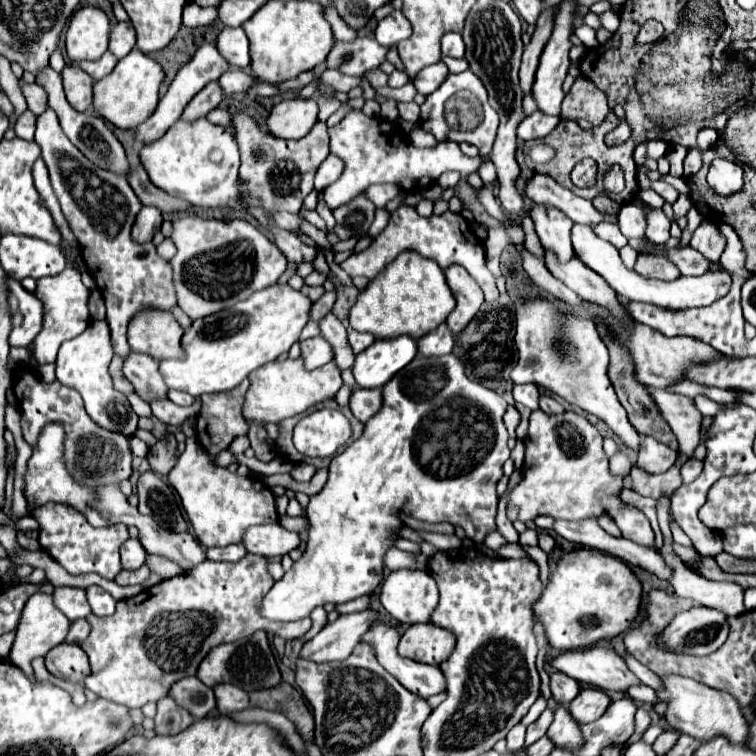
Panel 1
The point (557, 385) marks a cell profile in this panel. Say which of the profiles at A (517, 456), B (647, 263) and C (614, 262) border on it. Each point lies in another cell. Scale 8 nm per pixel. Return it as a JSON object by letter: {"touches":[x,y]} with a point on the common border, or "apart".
{"A":"apart","B":"apart","C":"apart"}

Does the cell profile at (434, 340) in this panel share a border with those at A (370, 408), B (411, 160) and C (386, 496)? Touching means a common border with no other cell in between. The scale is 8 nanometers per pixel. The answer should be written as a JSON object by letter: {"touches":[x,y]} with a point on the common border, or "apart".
{"A":"apart","B":"apart","C":{"touches":[434,355]}}

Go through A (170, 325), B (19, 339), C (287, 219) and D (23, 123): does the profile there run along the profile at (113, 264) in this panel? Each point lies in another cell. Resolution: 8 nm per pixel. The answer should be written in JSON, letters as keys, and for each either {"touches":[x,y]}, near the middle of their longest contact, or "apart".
{"A":{"touches":[134,316]},"B":"apart","C":"apart","D":{"touches":[35,128]}}

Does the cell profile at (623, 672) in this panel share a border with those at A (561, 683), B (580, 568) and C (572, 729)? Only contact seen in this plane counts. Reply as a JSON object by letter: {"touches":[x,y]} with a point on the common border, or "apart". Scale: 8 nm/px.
{"A":{"touches":[571,677]},"B":{"touches":[579,648]},"C":"apart"}

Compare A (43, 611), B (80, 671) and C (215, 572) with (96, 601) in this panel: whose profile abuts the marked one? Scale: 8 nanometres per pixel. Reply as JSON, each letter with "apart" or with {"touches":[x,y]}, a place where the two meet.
{"A":"apart","B":"apart","C":{"touches":[105,615]}}

